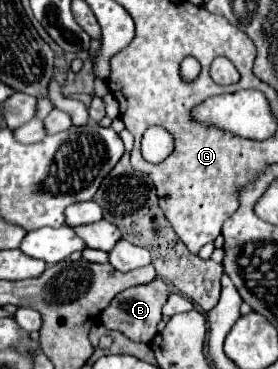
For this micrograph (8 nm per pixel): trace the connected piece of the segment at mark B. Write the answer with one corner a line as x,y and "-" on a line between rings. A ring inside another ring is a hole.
155,278
149,284
129,288
117,294
109,304
109,308
101,312
101,324
109,330
117,330
125,334
133,342
151,342
157,334
157,324
161,322
161,308
167,302
167,296
169,296
169,288
163,282
163,278

